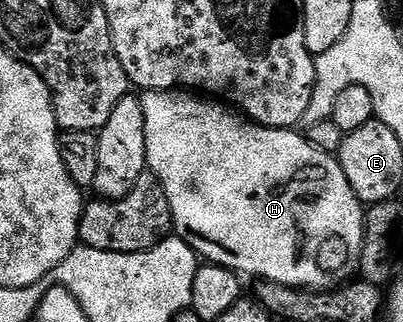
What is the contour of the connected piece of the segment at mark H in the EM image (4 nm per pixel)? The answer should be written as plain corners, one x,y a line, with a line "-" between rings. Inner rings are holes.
186,90
149,91
142,96
145,113
145,149
150,174
161,181
165,197
171,206
171,225
174,234
191,246
200,260
216,263
238,273
240,276
256,275
256,280
280,283
290,287
304,287
306,291
334,291
335,288
352,282
359,269
359,258
363,252
363,237
367,233
364,204
353,193
338,158
317,149
307,139
306,134
295,129
281,127
260,127
258,123
245,121
238,110
224,105
211,97
200,97

